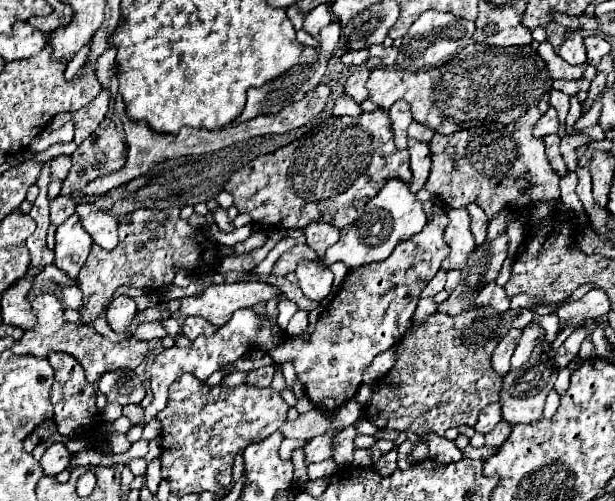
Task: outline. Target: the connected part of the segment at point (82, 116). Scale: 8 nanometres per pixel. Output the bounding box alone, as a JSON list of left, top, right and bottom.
[73,86,109,144]

